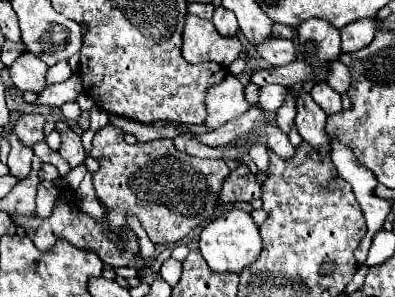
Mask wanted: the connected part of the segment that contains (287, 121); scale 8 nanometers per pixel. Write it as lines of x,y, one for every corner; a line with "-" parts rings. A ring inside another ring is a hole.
290,87
288,89
288,95
286,95
286,103
280,107
280,111
276,113
276,121
278,121
278,127
288,133
294,125
294,115
296,115
296,105
294,105
294,89

